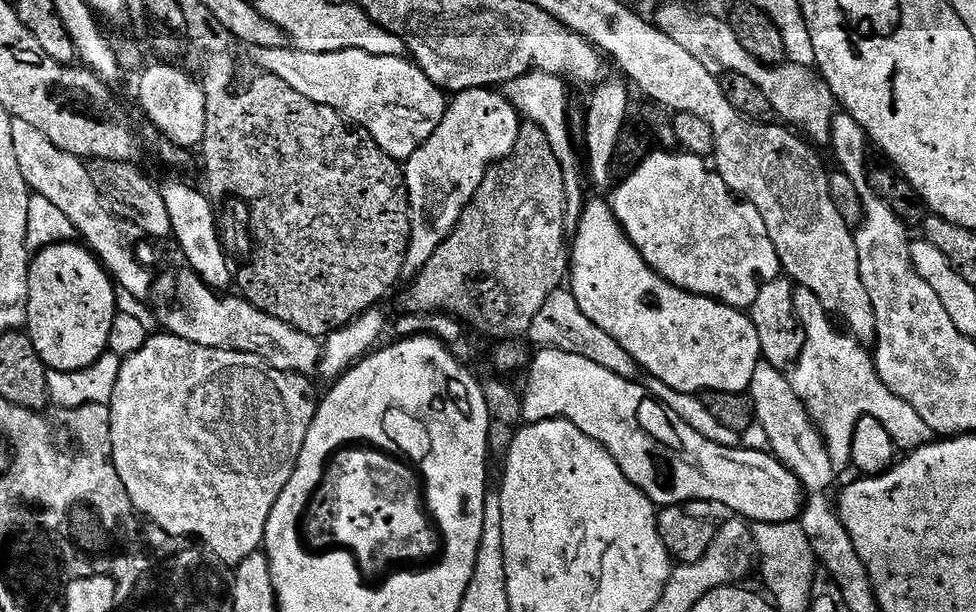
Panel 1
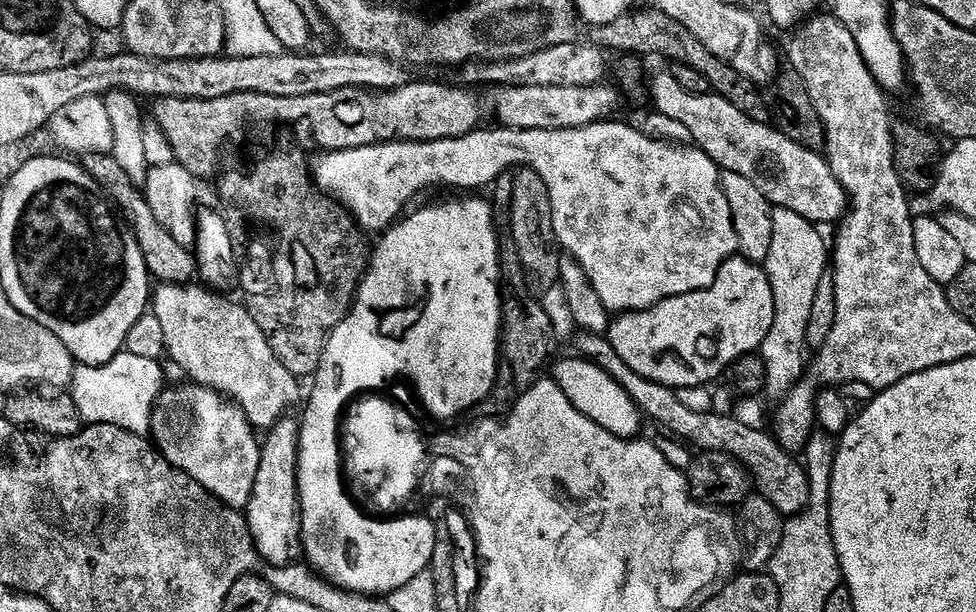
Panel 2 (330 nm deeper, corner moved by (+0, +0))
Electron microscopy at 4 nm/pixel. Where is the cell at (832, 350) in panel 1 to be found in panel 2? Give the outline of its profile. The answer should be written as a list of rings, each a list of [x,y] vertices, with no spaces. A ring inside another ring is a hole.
[[[773,207],[774,218],[774,243],[770,246],[770,254],[766,261],[766,271],[772,289],[774,290],[774,326],[765,338],[764,344],[758,349],[759,355],[766,362],[766,386],[764,392],[773,402],[779,402],[787,396],[795,384],[799,384],[806,372],[806,364],[800,360],[792,360],[792,340],[802,350],[808,348],[808,327],[810,316],[813,313],[815,299],[819,292],[819,283],[830,268],[830,244],[824,241],[824,236],[817,225],[811,224],[802,214],[794,214],[794,210]]]

